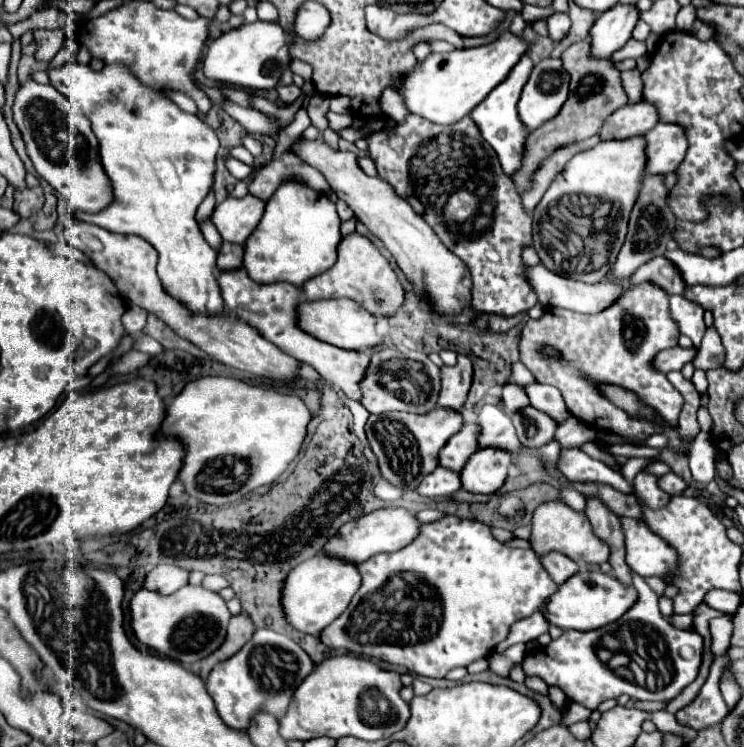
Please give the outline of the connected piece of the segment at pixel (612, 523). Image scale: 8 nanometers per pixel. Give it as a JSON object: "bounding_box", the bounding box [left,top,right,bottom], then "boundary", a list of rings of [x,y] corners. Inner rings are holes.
{"bounding_box":[585,499,631,585],"boundary":[[[591,499],[587,501],[587,511],[585,511],[593,533],[605,541],[611,549],[609,555],[609,563],[613,567],[613,575],[625,583],[631,585],[631,569],[625,563],[625,541],[623,541],[623,533],[621,533],[621,523],[619,517],[615,513],[611,513],[601,501]]]}

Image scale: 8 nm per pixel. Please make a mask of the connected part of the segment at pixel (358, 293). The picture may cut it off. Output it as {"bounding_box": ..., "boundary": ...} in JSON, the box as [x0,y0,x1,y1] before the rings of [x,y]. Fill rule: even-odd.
{"bounding_box":[303,233,405,317],"boundary":[[[349,233],[341,239],[337,247],[337,255],[339,255],[337,263],[331,269],[311,277],[303,285],[303,299],[315,301],[315,299],[329,299],[329,297],[347,297],[359,303],[361,307],[365,307],[371,315],[377,315],[377,317],[395,315],[405,301],[405,289],[399,283],[389,261],[371,243],[371,239],[359,233]]]}

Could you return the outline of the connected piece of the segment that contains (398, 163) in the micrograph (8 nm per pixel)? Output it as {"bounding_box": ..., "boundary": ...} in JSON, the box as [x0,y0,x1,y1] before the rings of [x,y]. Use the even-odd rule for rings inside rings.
{"bounding_box":[367,115,537,327],"boundary":[[[409,115],[405,123],[391,131],[377,131],[367,141],[379,177],[389,181],[395,193],[407,199],[415,213],[431,225],[445,247],[471,269],[471,305],[459,315],[441,315],[429,305],[431,321],[467,327],[483,315],[513,317],[529,311],[537,303],[537,295],[525,279],[521,253],[533,245],[531,215],[523,209],[515,183],[501,171],[493,147],[481,139],[473,119],[437,125],[419,115]]]}

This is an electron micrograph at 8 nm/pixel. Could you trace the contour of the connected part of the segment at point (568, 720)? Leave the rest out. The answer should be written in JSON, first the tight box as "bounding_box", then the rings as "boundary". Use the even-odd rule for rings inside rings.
{"bounding_box":[561,702,592,727],"boundary":[[[573,702],[570,705],[569,710],[566,713],[566,715],[562,717],[561,725],[565,727],[569,727],[578,721],[589,720],[591,712],[592,712],[591,710],[580,705],[579,703]]]}

